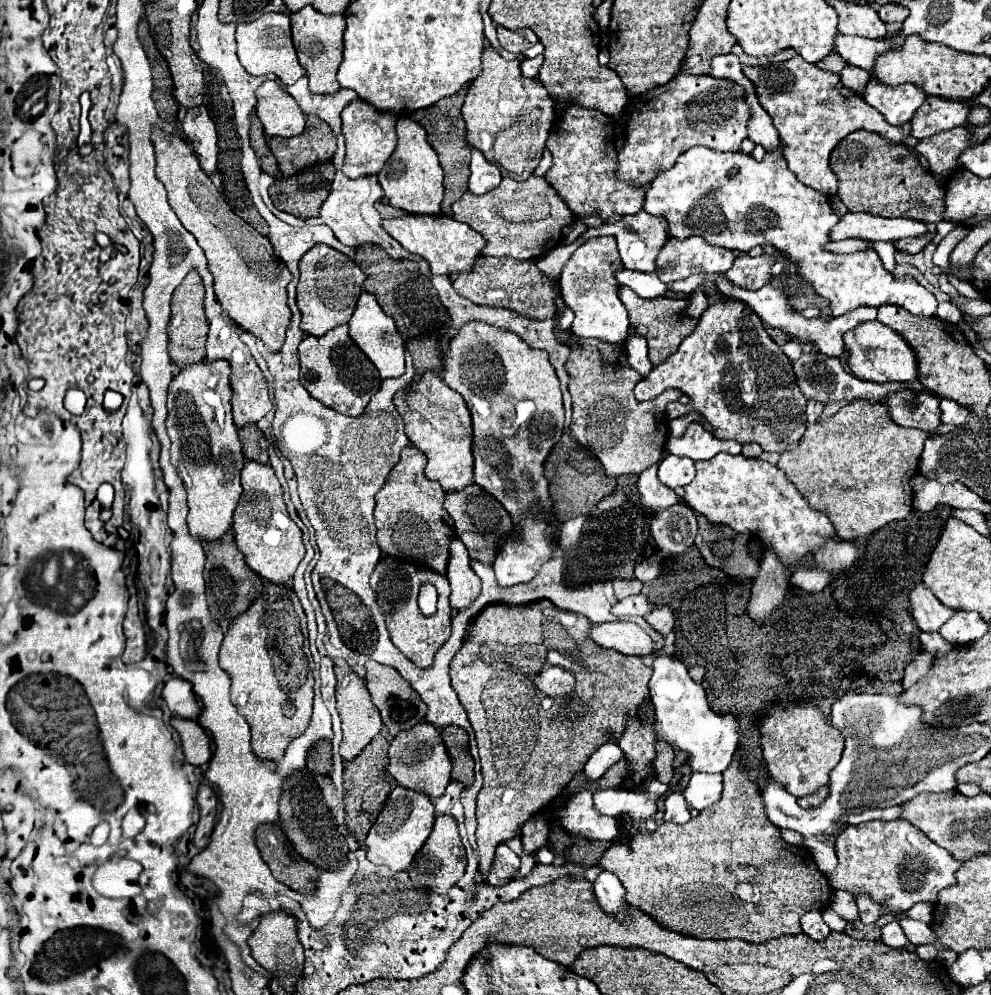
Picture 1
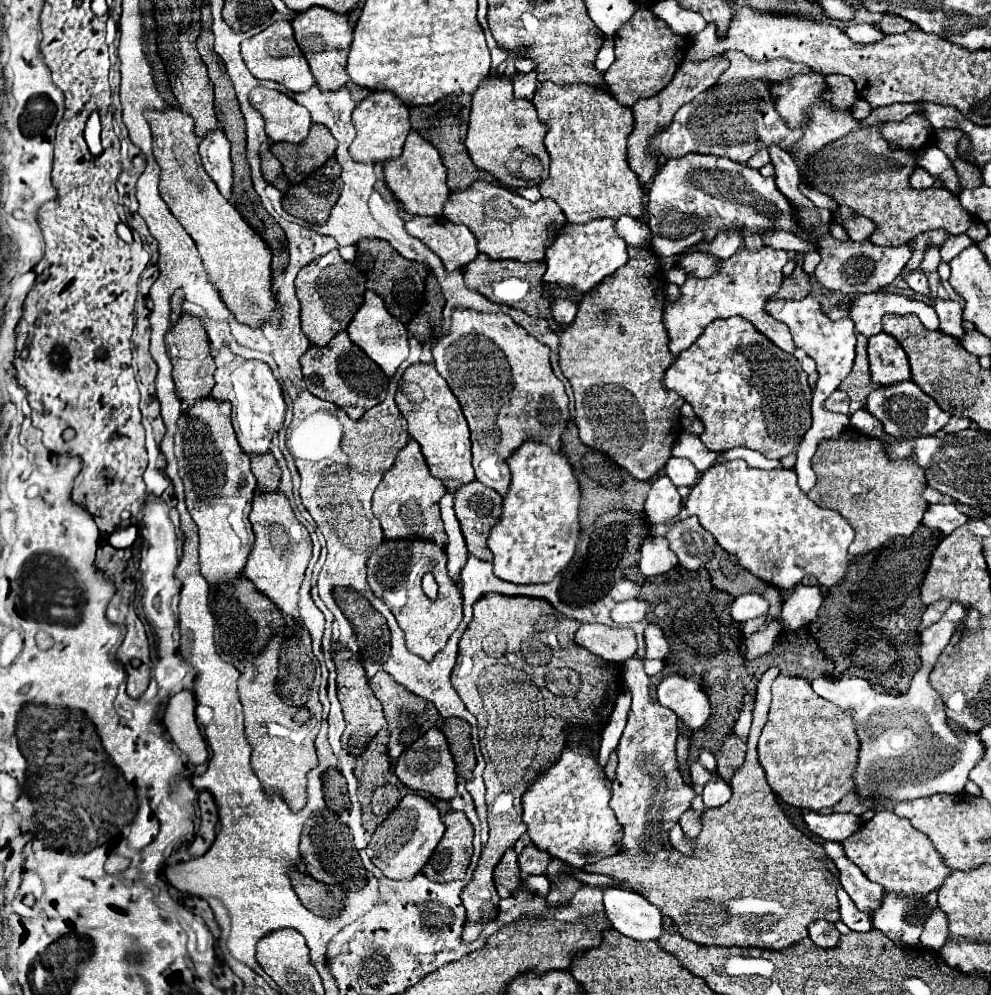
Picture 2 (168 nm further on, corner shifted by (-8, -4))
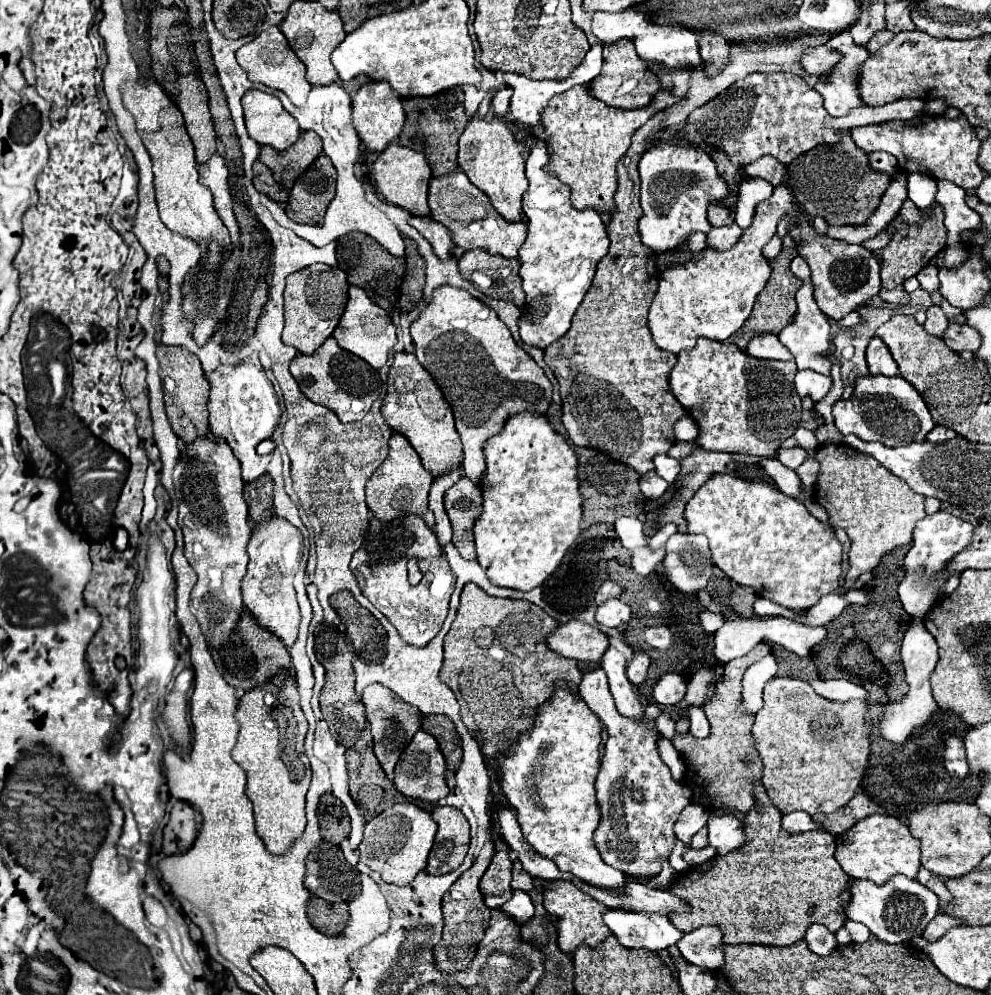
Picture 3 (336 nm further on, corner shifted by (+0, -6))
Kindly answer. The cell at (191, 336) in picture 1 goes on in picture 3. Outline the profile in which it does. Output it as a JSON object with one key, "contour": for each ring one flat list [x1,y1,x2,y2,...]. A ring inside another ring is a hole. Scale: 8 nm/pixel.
{"contour":[[158,344,158,360,160,360,160,376,162,378,172,378,176,382,174,392,164,392,164,400,166,400,166,414,170,420,170,426,174,430,174,434,184,442,192,442,196,436,202,436,208,432,208,410,206,410,206,402,208,402,208,380,204,378,200,360,196,354,192,354,188,348,184,346,166,346,166,344]]}

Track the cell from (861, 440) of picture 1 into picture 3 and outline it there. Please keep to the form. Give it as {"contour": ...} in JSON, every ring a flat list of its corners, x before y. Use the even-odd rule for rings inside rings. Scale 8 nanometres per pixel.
{"contour":[[826,444,816,450,816,460,820,462,820,474,814,490,814,500,828,512,828,522,832,528,846,530,850,538,850,570,846,574,846,588,854,586,854,580,876,568,880,558,896,546,904,546,912,540,914,524,926,516,924,512,924,496,916,494,902,478,896,478,884,466,880,466,874,458,852,450,846,444]]}

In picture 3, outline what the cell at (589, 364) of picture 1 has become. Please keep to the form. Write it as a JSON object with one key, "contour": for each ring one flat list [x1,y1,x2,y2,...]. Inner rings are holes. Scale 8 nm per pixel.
{"contour":[[656,110,656,114,636,130,636,134,632,136,632,144,628,148,628,152,624,154,624,158,618,162,616,170,618,170,618,190,614,194,614,202,616,202,616,212,612,214,610,224,606,226,608,236,610,236,610,250,608,254,600,260,598,268,596,268,596,276,592,280,590,290,586,292,582,304,578,306,574,318,572,318,572,328,568,330,568,334,564,334,564,338,560,338,558,342,550,344,544,350,544,362,548,366,552,366,552,360,558,356,558,350,562,348,572,348,576,350,574,360,570,362,570,378,564,376,564,370,556,374,556,380,560,384,560,396,562,396,562,422,566,426,568,438,576,444,576,446,586,446,586,448,594,448,600,450,604,454,608,454,610,458,624,462,626,466,634,468,638,474,646,474,650,470,654,470,654,456,656,454,664,454,668,452,668,448,674,442,674,430,672,424,686,414,686,410,680,406,680,402,674,398,674,394,668,388,668,374,672,370,672,366,676,364,676,356,668,354,664,350,660,350,654,340,652,334,648,330,648,308,650,302,658,290,658,256,640,242,640,234,638,234,638,220,642,216,642,208,640,208,640,176,638,176,638,162,640,162,640,154,644,154,644,150,652,144,656,144,660,132,664,130,664,122,666,122,666,112,664,110]]}

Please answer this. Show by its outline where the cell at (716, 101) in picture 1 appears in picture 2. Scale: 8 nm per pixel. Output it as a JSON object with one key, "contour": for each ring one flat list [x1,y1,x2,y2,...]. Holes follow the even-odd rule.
{"contour":[[734,80,712,86,690,104,684,104,676,112,672,124,654,138,652,148,660,154,662,162,696,152,726,156,734,162,746,164,760,148,770,148,772,144,792,152,802,134,804,128,790,128,776,112,768,80]]}

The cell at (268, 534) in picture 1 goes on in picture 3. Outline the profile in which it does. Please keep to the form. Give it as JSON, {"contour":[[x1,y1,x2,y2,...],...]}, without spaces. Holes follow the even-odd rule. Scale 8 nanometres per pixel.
{"contour":[[270,516,264,522,254,522,252,536,248,542,250,562,242,582,242,600,244,606,252,612,252,616,260,622,260,626,282,638,282,642,288,648,296,642,300,624,300,610,292,580,300,566,302,550,304,550,302,534,288,520,280,516]]}

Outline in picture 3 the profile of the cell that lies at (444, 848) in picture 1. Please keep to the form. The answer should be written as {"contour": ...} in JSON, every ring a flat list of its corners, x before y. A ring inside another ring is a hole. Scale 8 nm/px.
{"contour":[[438,806,432,812,438,824,436,840,428,856,428,874,448,874,456,870,470,846,470,824,464,814,452,806]]}

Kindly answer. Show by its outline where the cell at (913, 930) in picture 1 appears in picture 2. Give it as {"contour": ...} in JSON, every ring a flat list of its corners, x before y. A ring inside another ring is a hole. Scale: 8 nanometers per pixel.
{"contour":[[824,842,824,848,830,854,830,858,834,858,836,866,840,870,840,882,842,882,844,890,848,892,848,896,858,906,858,910,862,910,866,914,872,914,876,910,876,906,880,904,880,894,884,894,882,886,868,880,858,866,854,866,852,862,846,860,842,844]]}

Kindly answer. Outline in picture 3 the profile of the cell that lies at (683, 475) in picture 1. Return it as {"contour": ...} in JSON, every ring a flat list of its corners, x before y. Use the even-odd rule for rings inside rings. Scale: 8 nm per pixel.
{"contour":[[668,454,656,456,656,458,654,458,654,464,656,464,656,474,662,476,668,484,674,484,676,478,678,478,678,474,680,474,680,470,682,470,680,460,670,458]]}

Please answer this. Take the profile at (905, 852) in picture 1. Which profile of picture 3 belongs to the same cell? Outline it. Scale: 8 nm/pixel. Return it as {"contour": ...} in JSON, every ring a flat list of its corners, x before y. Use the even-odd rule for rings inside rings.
{"contour":[[874,814,854,824,848,832,836,836,836,860,850,878,864,878,880,884,888,882,888,878,896,874,904,874,906,878,916,878,922,866,920,840,914,838,908,826,902,824,896,816]]}

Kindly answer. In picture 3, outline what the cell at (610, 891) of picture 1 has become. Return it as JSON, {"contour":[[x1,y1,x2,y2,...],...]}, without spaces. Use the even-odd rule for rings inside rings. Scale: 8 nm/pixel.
{"contour":[[608,908,604,922,618,942,626,948,664,950,676,946,682,934,662,914,630,912,624,908]]}

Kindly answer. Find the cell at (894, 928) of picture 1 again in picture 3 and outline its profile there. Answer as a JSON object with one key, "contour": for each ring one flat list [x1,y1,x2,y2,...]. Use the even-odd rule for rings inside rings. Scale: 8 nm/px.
{"contour":[[900,874,882,886,866,880,854,880,850,886,850,904,846,908,850,920,862,922,878,940,884,940,888,944,902,944,914,936,920,936,936,912,938,896,918,880,910,880]]}

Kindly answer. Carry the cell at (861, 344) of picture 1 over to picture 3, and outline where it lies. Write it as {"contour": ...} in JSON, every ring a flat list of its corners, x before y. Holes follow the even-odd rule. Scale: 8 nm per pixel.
{"contour":[[872,338,868,348,866,348,866,362,868,362,868,370,872,376,882,374,882,376,896,376,898,374,898,366,888,350,888,346,880,340,880,338]]}

